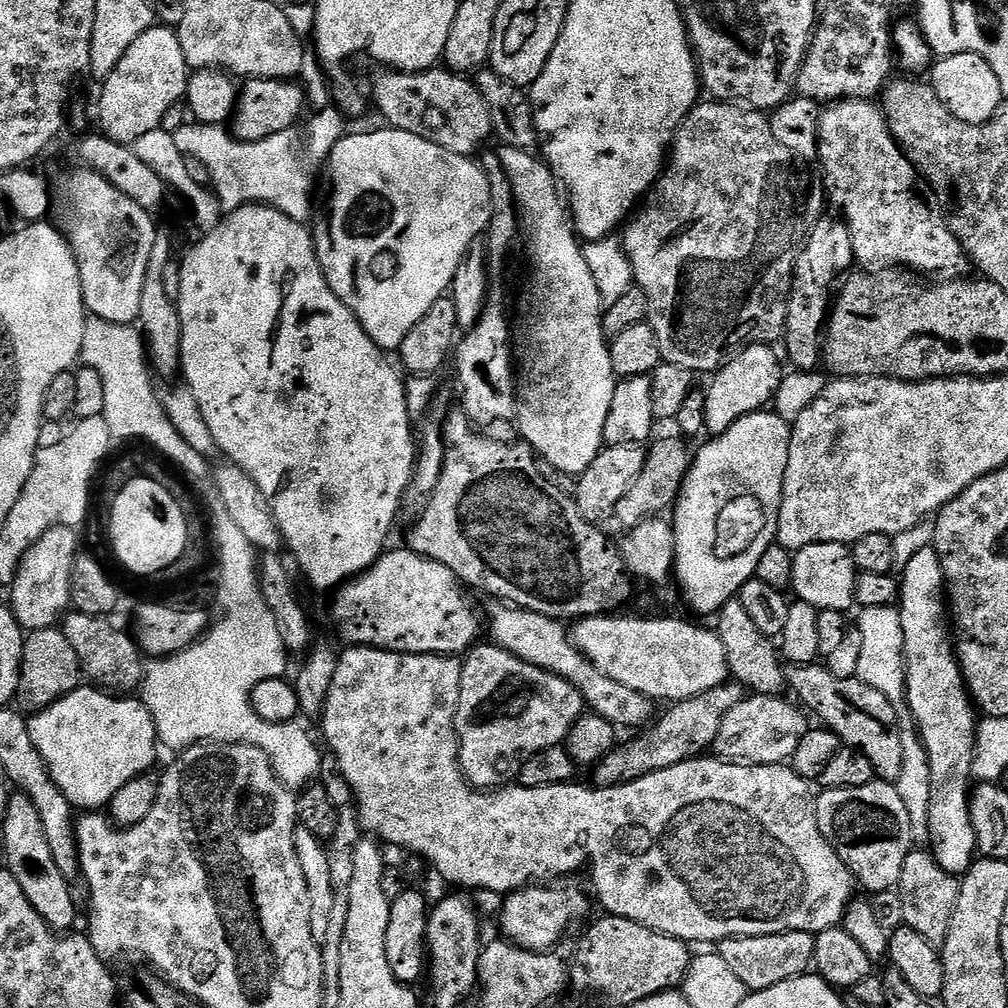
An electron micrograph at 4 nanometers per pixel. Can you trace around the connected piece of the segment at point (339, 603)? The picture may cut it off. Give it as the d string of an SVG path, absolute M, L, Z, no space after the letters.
M401 546L397 552L391 550L385 551L379 560L375 560L370 567L361 572L359 576L343 583L339 588L335 589L332 600L332 616L336 619L336 628L340 631L340 636L348 646L357 648L377 648L378 650L386 650L387 652L401 652L402 654L410 654L411 656L455 656L467 653L469 649L477 643L480 630L482 632L482 620L476 617L476 612L472 609L472 604L468 601L469 593L466 591L465 585L461 584L460 579L455 576L449 568L442 566L438 562L434 562L430 558L420 556L417 552L409 550L407 547Z

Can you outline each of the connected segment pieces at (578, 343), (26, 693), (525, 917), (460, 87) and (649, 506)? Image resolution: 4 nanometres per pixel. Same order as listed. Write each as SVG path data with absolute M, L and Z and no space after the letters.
M505 147L503 151L499 153L500 165L512 183L522 232L528 235L528 264L532 267L528 293L524 296L524 377L518 380L518 421L524 435L521 437L549 469L557 468L576 478L605 447L606 418L618 383L608 353L609 341L604 335L604 308L598 294L598 282L594 282L594 274L590 274L556 173L543 159L535 160L531 151L511 147Z
M59 627L43 628L25 635L20 681L16 691L16 700L25 713L35 714L43 708L49 708L54 702L70 695L75 688L81 687L81 684L82 673L78 654L74 654L74 646L70 646L66 634Z
M529 886L517 892L509 892L503 897L504 909L498 915L499 931L511 943L531 952L547 952L555 949L555 944L564 936L564 931L572 924L572 919L580 912L580 896L568 888L544 888L548 886Z
M446 68L424 72L384 70L372 80L370 100L384 115L383 123L387 127L434 141L459 156L472 156L479 144L493 133L487 102L475 83Z
M679 435L668 436L665 440L659 438L651 441L644 457L642 474L626 490L622 502L614 506L614 510L606 521L606 531L609 537L619 538L624 533L634 530L638 522L642 522L651 516L659 516L667 513L675 505L676 499L680 497L680 487L684 485L684 479L690 467L690 451L683 444L685 441Z

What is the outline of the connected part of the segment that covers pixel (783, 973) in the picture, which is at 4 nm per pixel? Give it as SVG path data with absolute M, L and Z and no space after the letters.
M779 932L765 936L731 936L719 941L718 951L722 962L748 988L749 993L770 990L778 982L803 976L813 967L815 935L810 932Z

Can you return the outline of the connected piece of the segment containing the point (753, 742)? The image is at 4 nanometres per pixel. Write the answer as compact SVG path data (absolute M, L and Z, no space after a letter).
M776 694L745 695L744 700L738 702L738 706L734 706L734 710L730 710L722 720L722 730L718 730L714 745L715 755L734 764L784 764L791 761L798 750L798 742L802 742L808 733L810 721L791 699L780 699L784 698Z

